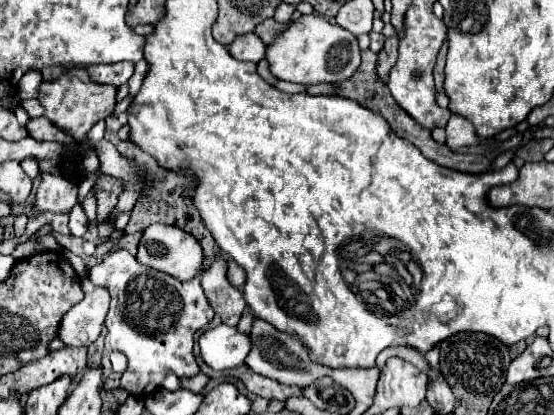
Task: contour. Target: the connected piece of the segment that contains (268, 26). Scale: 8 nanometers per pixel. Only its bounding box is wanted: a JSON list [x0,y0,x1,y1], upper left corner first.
[254,18,282,44]

